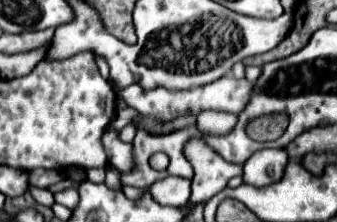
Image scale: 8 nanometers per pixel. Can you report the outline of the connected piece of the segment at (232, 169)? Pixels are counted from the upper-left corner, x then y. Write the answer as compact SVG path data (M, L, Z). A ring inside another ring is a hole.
M190 140L186 144L186 158L190 160L194 168L194 178L192 178L192 196L190 202L206 202L214 194L218 194L222 188L226 188L226 182L234 176L242 176L242 164L232 164L222 160L214 150L206 146L206 142L200 140Z

